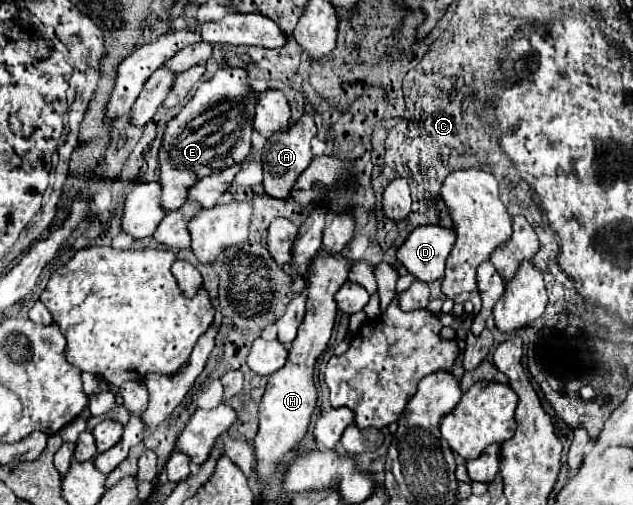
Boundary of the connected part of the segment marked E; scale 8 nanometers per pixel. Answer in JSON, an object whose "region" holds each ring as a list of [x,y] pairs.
{"region":[[[222,68],[212,76],[212,80],[202,82],[182,112],[168,122],[164,148],[158,156],[162,172],[162,206],[168,212],[178,210],[184,204],[188,190],[198,180],[246,160],[250,152],[256,100],[258,96],[250,86],[248,72],[244,68]]]}

